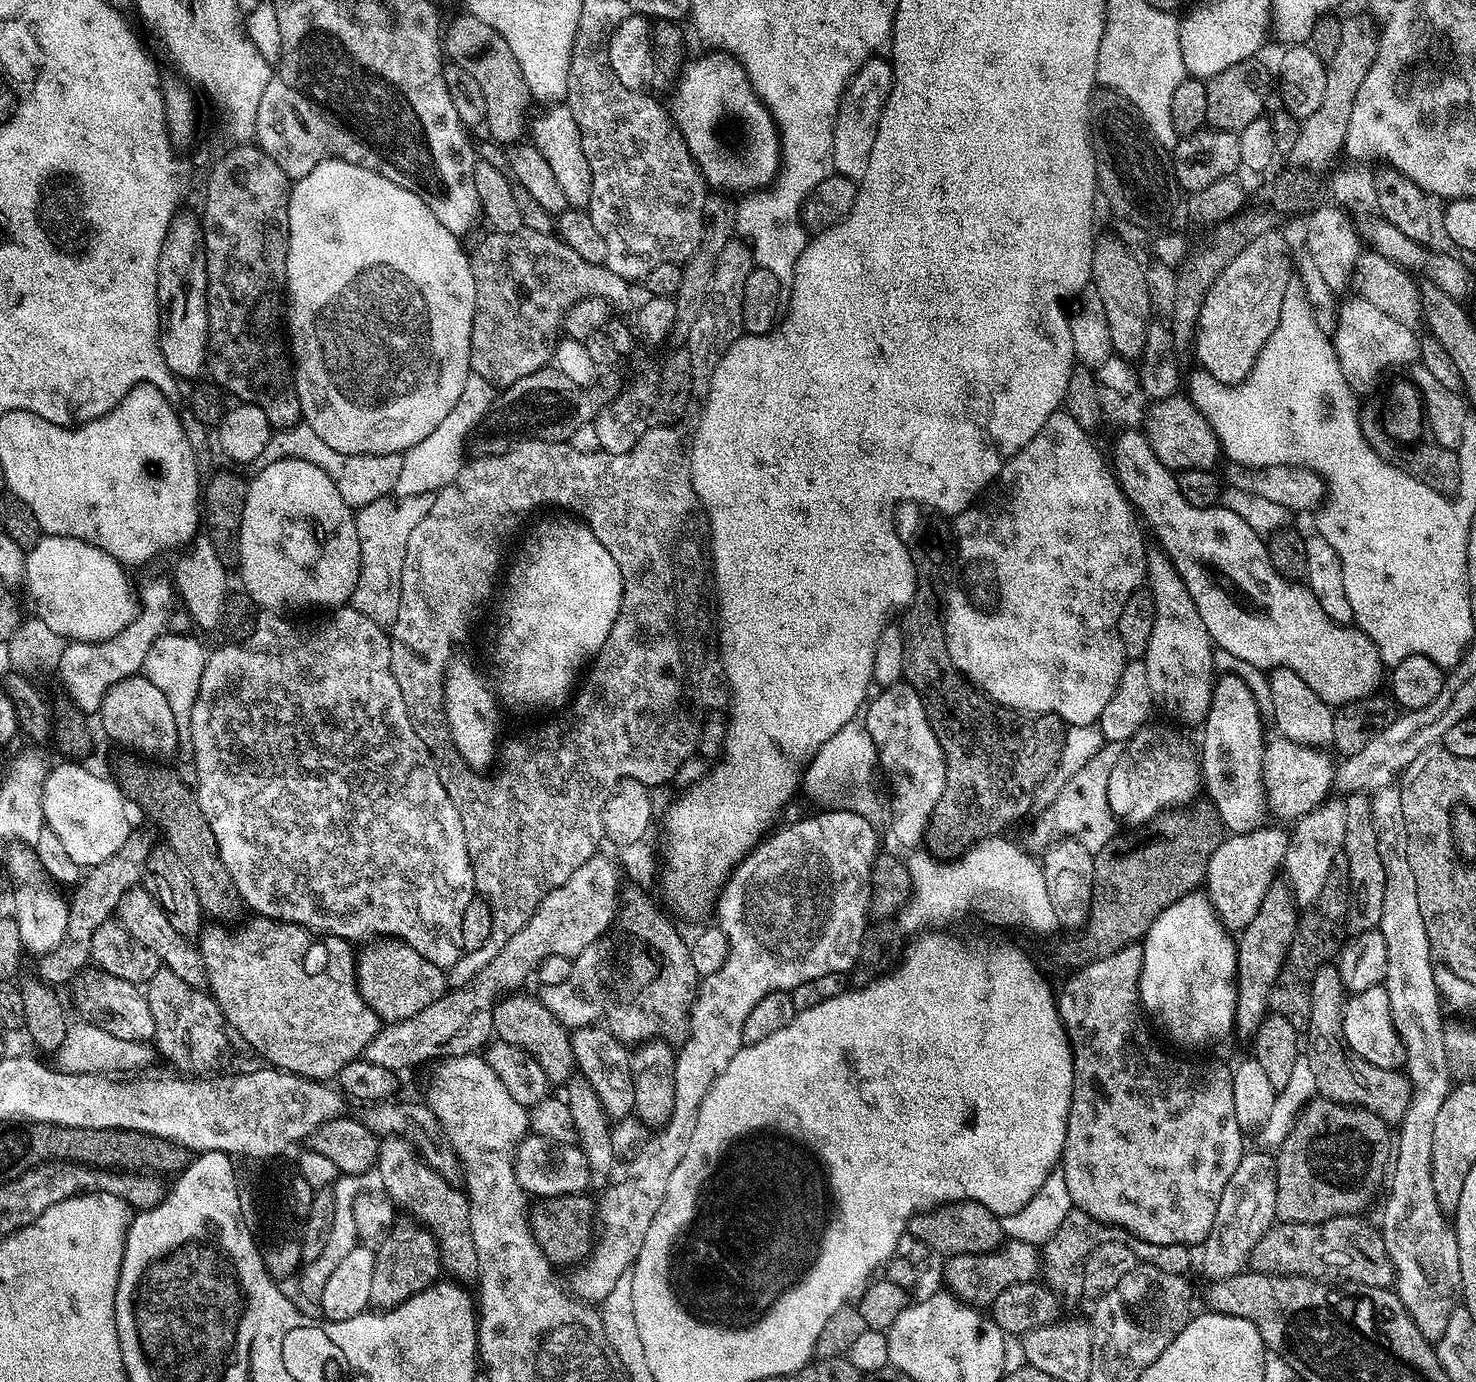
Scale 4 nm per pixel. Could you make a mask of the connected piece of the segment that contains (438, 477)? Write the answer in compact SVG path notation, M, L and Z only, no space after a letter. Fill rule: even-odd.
M470 374L466 378L466 386L462 386L462 395L458 397L454 410L450 410L450 414L446 414L446 418L442 418L442 422L438 422L438 427L426 438L422 438L422 442L410 446L403 452L402 474L398 474L395 495L437 493L450 482L454 482L454 478L458 478L458 474L464 469L466 463L464 443L467 442L468 435L470 440L473 433L483 425L484 417L492 409L493 403L493 386L484 378Z

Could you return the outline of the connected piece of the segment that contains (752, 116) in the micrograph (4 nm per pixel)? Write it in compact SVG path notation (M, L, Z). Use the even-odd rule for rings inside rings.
M716 52L706 55L708 56L702 57L701 60L694 61L695 59L693 59L691 63L683 69L682 75L679 77L679 79L681 78L680 85L676 88L676 97L673 98L672 104L670 103L670 115L672 119L676 121L676 127L680 129L680 133L683 134L686 146L690 150L692 157L695 158L696 164L700 167L705 181L707 181L711 187L712 184L716 187L713 189L728 190L724 188L730 188L734 192L740 192L739 194L748 194L753 190L767 187L771 185L774 179L774 173L779 171L781 163L780 135L777 132L777 126L763 102L756 97L756 92L752 89L752 84L748 80L747 72L744 71L739 61L733 58L733 56L723 53Z

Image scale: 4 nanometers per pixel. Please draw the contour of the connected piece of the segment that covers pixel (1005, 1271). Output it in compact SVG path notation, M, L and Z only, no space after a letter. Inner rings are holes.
M1009 1239L1001 1250L950 1256L943 1262L944 1280L948 1283L947 1291L955 1296L959 1303L981 1310L991 1306L994 1298L1002 1294L1002 1290L1015 1284L1036 1280L1042 1272L1042 1256L1037 1245L1014 1239Z

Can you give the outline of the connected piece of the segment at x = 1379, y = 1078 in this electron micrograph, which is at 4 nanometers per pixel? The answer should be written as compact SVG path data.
M1329 962L1320 968L1312 987L1312 1017L1306 1029L1306 1064L1316 1079L1317 1093L1326 1100L1370 1110L1389 1126L1399 1125L1412 1101L1412 1081L1403 1071L1382 1070L1366 1062L1366 1058L1354 1054L1354 1050L1344 1043L1346 980L1340 977L1336 966Z

